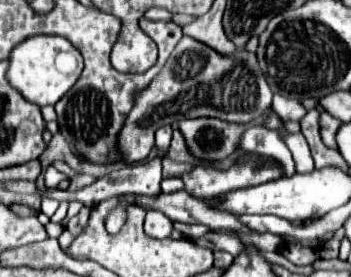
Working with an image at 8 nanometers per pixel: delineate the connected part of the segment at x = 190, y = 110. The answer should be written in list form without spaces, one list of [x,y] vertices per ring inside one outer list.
[[[185,35],[175,47],[163,73],[159,73],[159,79],[155,77],[155,81],[151,81],[151,85],[135,99],[135,109],[131,111],[131,117],[127,117],[127,125],[119,135],[125,163],[131,165],[147,159],[155,143],[155,131],[161,125],[195,117],[219,117],[225,121],[247,123],[259,117],[259,113],[271,105],[271,99],[273,91],[267,85],[253,51],[241,47],[235,49],[233,55],[221,55],[209,45]]]

